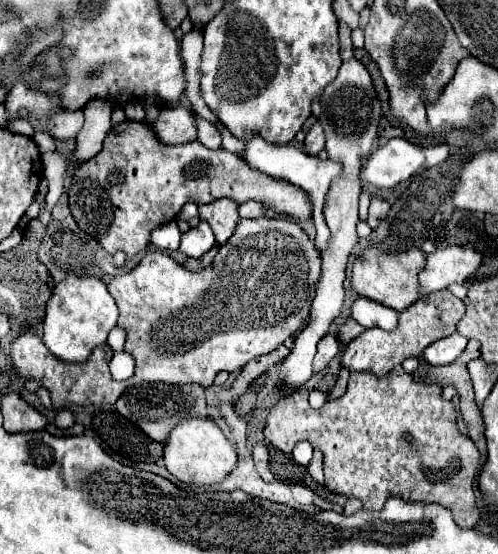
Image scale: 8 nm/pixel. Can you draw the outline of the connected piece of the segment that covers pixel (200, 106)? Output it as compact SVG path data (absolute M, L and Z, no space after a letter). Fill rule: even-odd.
M192 29L188 35L182 37L180 53L182 53L184 65L186 65L186 79L188 79L186 97L190 99L194 113L202 115L210 123L218 125L216 115L204 105L204 101L200 97L200 55L202 55L202 31L200 29Z

